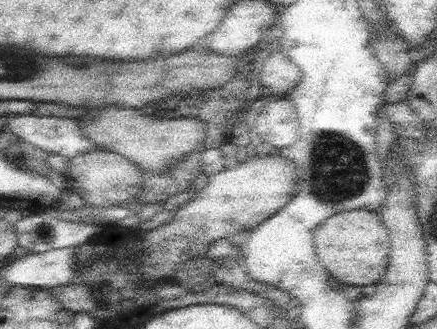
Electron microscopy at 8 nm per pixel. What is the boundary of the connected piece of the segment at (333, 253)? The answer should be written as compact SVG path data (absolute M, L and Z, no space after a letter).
M369 209L329 217L315 231L315 247L323 267L327 267L333 277L347 286L376 284L387 272L390 255L389 229L383 225L381 215Z

